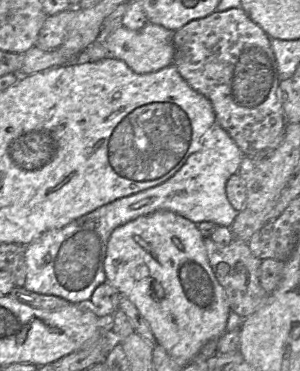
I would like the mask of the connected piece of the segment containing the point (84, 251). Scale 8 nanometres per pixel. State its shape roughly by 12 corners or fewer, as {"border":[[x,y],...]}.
{"border":[[215,122],[164,183],[45,232],[23,287],[89,305],[113,230],[156,211],[230,228],[244,156]]}

